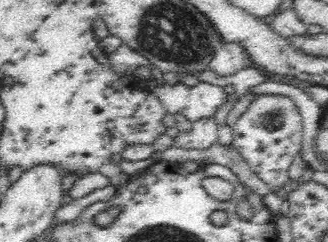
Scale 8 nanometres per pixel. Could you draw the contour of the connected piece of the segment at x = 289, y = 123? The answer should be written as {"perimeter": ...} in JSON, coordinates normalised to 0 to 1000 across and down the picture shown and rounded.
{"perimeter":[[[808,384],[780,397],[710,525],[707,587],[735,616],[768,702],[848,802],[881,744],[881,686],[896,645],[918,620],[921,483],[924,450],[905,442],[899,417],[863,393]]]}

